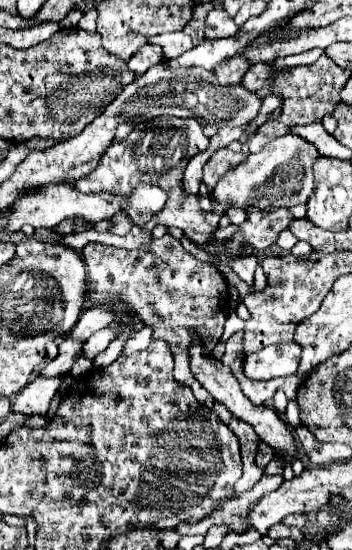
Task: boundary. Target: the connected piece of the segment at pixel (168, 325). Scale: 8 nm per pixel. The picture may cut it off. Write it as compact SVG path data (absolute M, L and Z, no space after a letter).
M165 234L163 238L151 238L149 250L125 250L125 248L111 248L103 244L87 244L83 250L83 262L87 264L87 294L89 300L95 304L115 302L121 310L121 320L129 326L139 320L143 326L153 330L153 338L165 340L171 346L175 358L175 380L179 384L187 384L197 400L205 404L211 412L215 412L221 422L239 438L241 456L243 456L243 476L235 484L235 492L251 490L257 480L263 476L263 470L255 464L257 444L259 438L249 424L235 418L223 404L219 404L211 394L203 394L201 384L195 380L189 362L191 362L191 346L199 340L205 346L205 352L211 352L213 336L209 334L211 328L217 324L215 330L223 328L225 312L229 306L229 290L223 274L207 264L197 260L189 254L177 238Z

